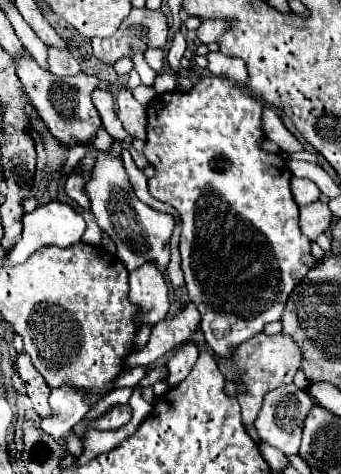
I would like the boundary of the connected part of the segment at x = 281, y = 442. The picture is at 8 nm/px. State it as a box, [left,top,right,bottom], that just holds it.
[255,384,311,456]

